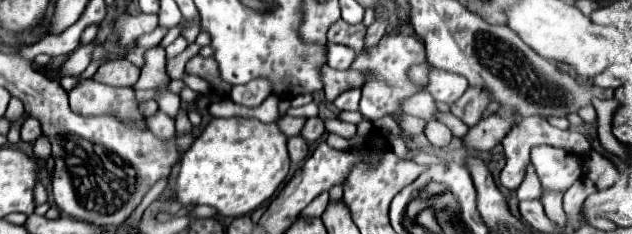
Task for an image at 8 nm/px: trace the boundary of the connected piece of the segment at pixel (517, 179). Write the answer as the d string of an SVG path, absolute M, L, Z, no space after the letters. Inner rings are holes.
M531 116L531 118L523 118L521 124L517 128L513 128L505 138L503 138L503 148L505 148L505 158L507 158L507 164L505 168L501 170L501 184L509 190L517 190L519 184L523 182L525 174L527 174L527 166L529 166L529 150L531 146L535 144L565 144L565 150L569 152L587 152L591 148L591 144L587 142L587 138L579 132L573 132L573 130L559 130L555 126L551 126L549 122L545 122L545 118L539 118L539 116Z

